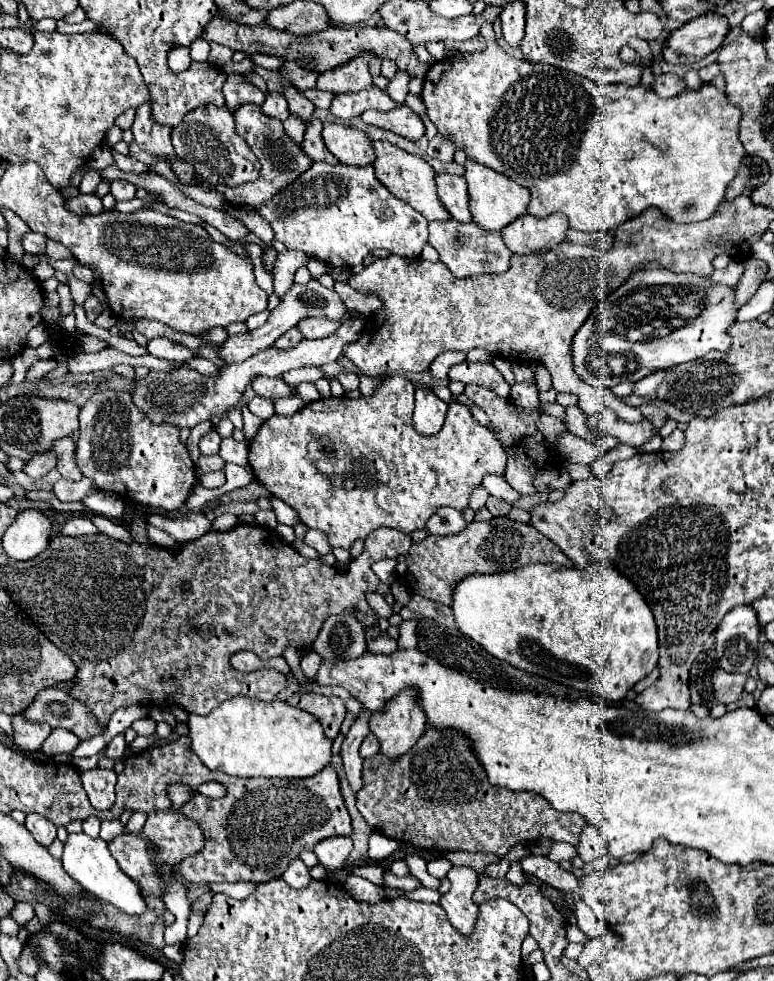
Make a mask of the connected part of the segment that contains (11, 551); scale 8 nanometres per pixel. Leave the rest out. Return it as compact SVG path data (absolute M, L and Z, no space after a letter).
M24 509L2 537L2 547L10 559L28 561L48 547L52 533L50 519L38 509Z

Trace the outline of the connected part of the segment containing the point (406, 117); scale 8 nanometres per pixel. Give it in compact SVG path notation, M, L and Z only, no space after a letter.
M398 105L396 109L382 113L382 111L364 111L362 113L364 123L374 125L374 127L382 127L386 131L392 131L400 137L406 137L410 141L418 141L424 135L424 123L422 119L406 105Z

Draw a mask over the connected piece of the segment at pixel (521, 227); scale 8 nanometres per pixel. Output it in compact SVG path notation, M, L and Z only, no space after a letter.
M552 213L544 219L522 215L508 223L500 233L506 241L506 247L512 253L528 255L528 253L544 253L550 247L564 241L568 229L568 219L562 213Z

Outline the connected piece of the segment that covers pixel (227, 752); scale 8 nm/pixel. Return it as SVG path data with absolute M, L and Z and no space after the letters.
M232 697L208 715L190 715L192 751L208 769L236 777L280 777L302 779L322 771L332 759L332 739L326 739L314 715L294 709L282 701L258 701Z

